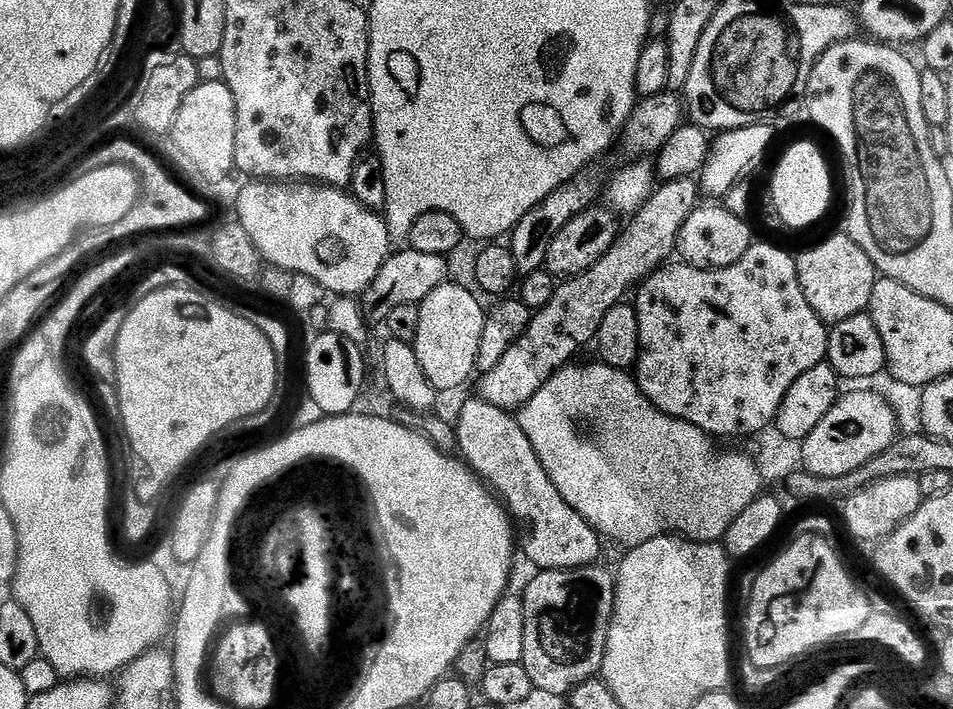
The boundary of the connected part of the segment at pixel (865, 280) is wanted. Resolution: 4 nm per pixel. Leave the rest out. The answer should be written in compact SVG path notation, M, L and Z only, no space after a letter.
M832 236L799 253L796 256L796 269L802 294L806 294L806 302L810 302L814 314L818 314L825 324L831 326L846 322L846 318L854 318L859 312L868 312L878 273L874 262L870 262L862 246L858 246L851 236Z

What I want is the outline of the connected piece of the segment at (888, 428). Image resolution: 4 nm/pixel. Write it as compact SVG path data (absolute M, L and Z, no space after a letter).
M845 391L836 405L814 426L814 430L803 440L803 471L811 476L838 478L866 466L882 450L896 443L898 429L894 412L885 400L872 391Z

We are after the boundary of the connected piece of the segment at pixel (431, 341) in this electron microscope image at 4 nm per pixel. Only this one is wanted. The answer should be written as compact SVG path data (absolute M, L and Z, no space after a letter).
M447 282L438 286L419 304L418 338L414 347L422 371L440 394L462 387L476 372L486 308L480 305L481 297L469 288Z

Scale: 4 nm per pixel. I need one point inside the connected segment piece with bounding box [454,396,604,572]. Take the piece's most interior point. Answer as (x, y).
(492, 443)

